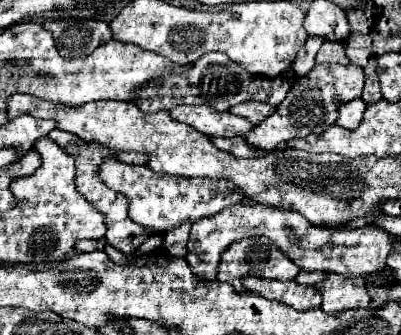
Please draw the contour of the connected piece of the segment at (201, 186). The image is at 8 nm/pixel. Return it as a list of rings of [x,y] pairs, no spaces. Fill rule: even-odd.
[[[103,162],[101,178],[111,186],[111,190],[121,192],[129,200],[131,220],[151,228],[155,232],[167,232],[181,226],[185,220],[197,222],[199,218],[213,216],[225,206],[237,204],[243,200],[243,192],[233,182],[215,182],[209,178],[175,178],[169,174],[155,174],[145,166],[127,166],[123,162]]]

